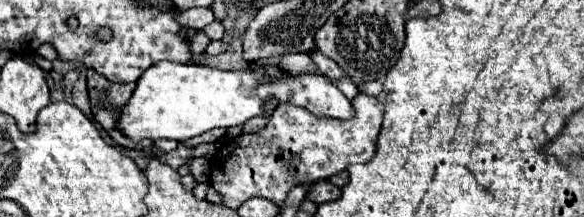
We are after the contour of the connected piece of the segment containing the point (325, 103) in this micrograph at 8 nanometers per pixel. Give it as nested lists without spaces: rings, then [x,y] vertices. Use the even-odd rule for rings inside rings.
[[[159,61],[155,65],[151,65],[139,79],[137,79],[137,87],[133,89],[133,95],[129,99],[127,105],[123,105],[123,111],[119,111],[119,123],[117,129],[133,139],[135,143],[149,139],[149,141],[157,141],[157,139],[173,139],[173,141],[187,141],[195,135],[201,135],[205,131],[211,131],[215,127],[235,127],[235,125],[243,125],[245,121],[249,121],[251,117],[263,115],[263,101],[269,97],[279,99],[281,103],[289,101],[295,103],[299,107],[305,107],[307,111],[311,111],[315,117],[319,119],[349,119],[353,117],[353,107],[349,103],[349,99],[345,99],[345,95],[341,95],[341,91],[337,89],[337,85],[333,81],[329,81],[327,77],[317,77],[317,75],[297,75],[291,77],[289,73],[283,73],[279,67],[261,67],[261,69],[253,69],[255,65],[249,65],[247,71],[221,71],[217,67],[209,67],[209,65],[183,65],[183,63],[173,63],[173,61]]]

